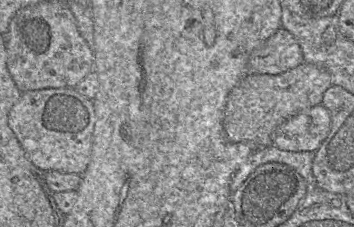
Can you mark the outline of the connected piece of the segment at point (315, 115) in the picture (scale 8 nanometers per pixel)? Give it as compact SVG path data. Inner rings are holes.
M319 104L283 122L274 132L273 146L284 151L315 152L329 131L329 112Z

